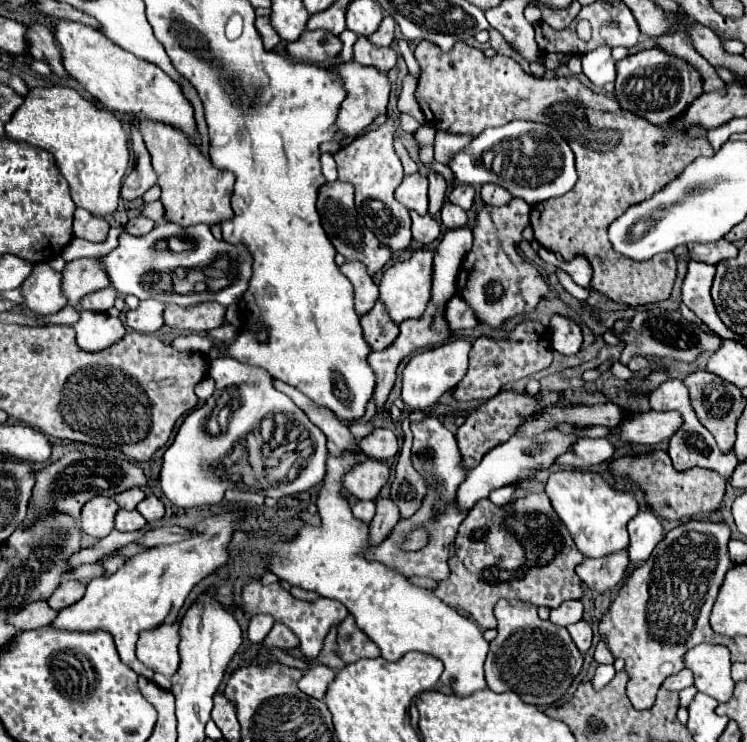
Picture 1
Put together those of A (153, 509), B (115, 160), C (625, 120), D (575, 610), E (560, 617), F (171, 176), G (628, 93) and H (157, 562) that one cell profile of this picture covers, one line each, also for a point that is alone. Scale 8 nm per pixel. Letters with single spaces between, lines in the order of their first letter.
A
B
C
D E
F
G
H

